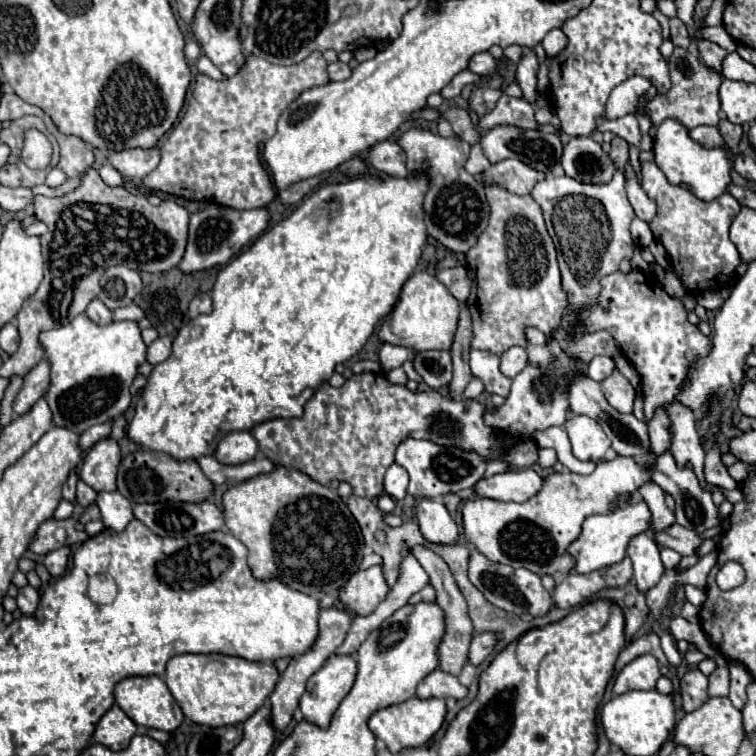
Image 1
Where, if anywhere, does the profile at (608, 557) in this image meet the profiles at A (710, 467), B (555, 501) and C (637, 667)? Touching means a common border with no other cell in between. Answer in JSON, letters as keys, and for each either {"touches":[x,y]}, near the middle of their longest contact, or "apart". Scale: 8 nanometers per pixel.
{"A":"apart","B":{"touches":[580,533]},"C":"apart"}

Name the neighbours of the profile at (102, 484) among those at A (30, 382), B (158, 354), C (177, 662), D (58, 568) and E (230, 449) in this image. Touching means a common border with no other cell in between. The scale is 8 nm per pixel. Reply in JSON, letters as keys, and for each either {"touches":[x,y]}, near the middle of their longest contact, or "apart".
{"A":"apart","B":"apart","C":"apart","D":"apart","E":"apart"}

